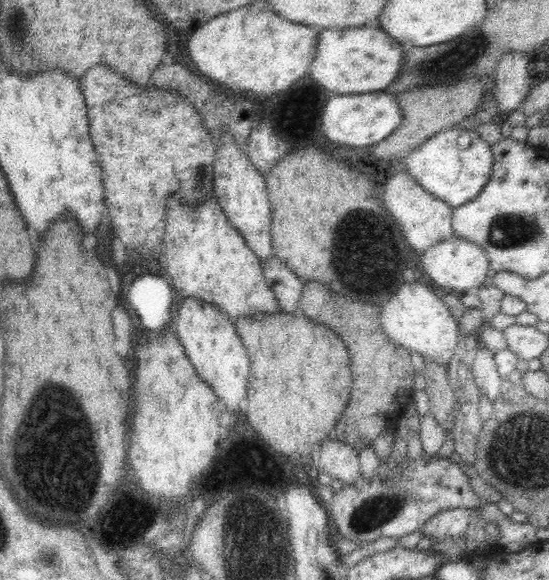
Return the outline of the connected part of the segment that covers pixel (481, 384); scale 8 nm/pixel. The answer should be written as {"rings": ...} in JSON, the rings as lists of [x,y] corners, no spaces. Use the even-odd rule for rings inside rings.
{"rings":[[[480,346],[472,371],[478,394],[485,396],[491,403],[495,402],[501,394],[501,378],[494,361],[494,354]]]}

